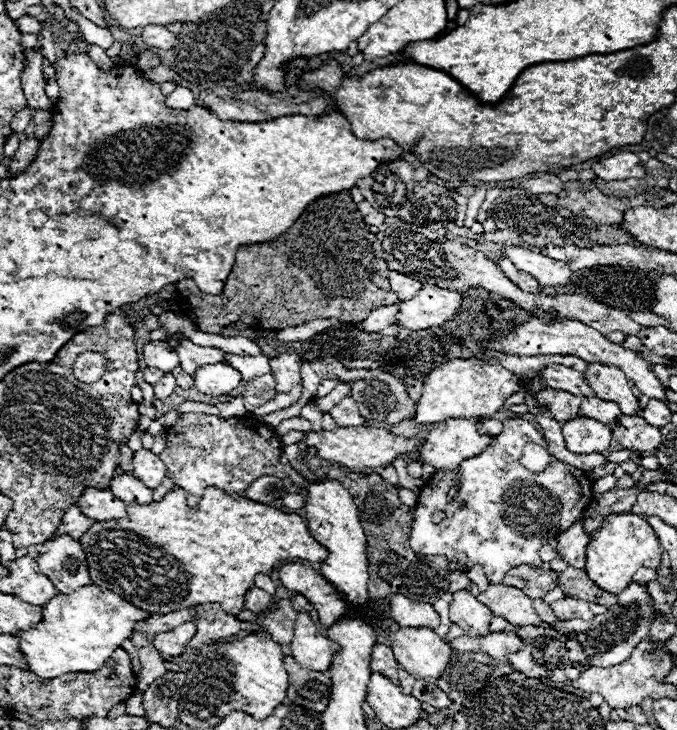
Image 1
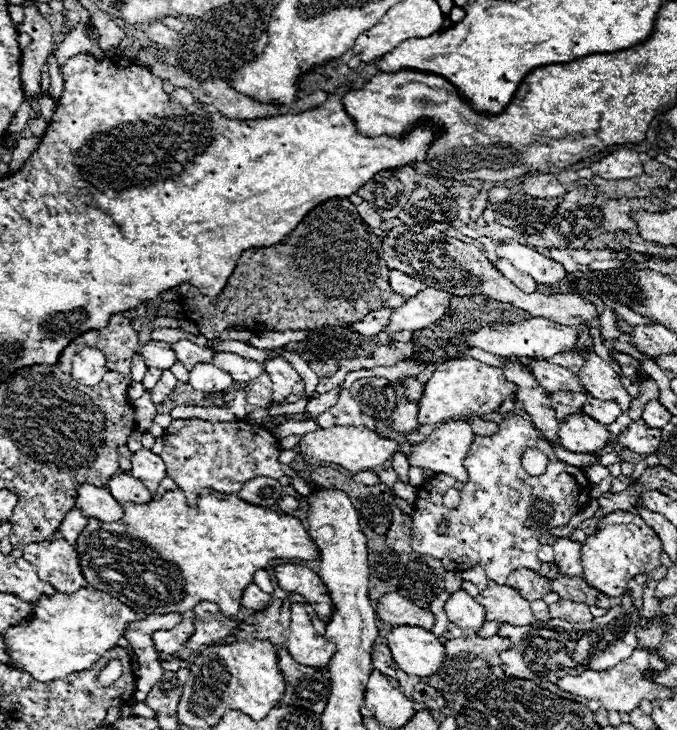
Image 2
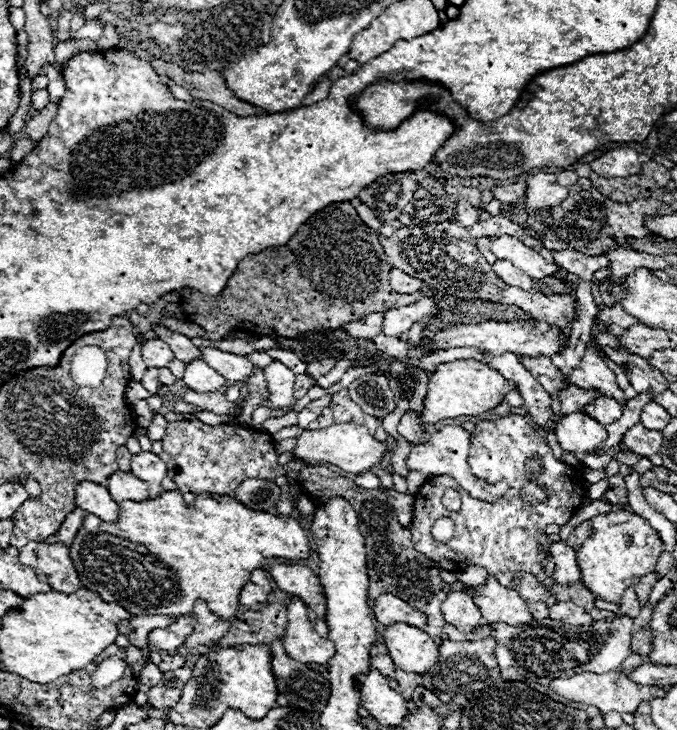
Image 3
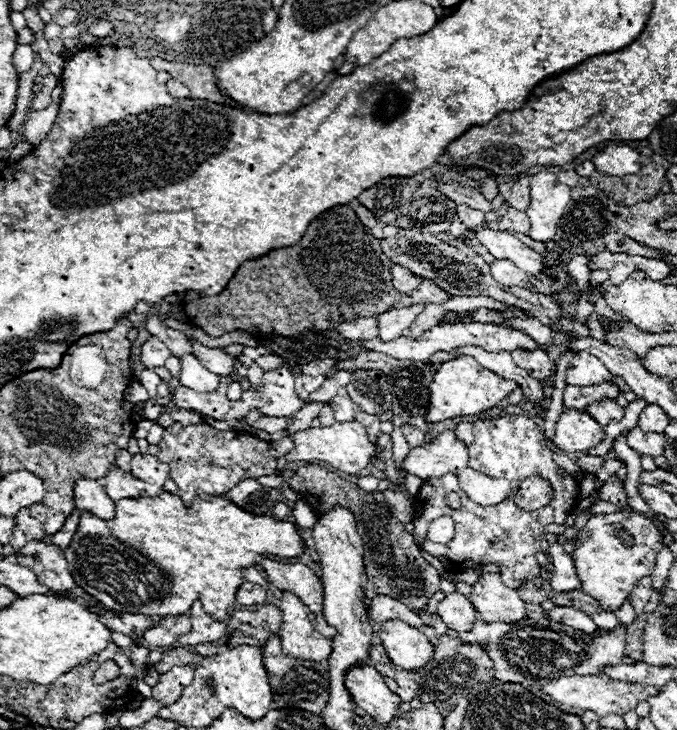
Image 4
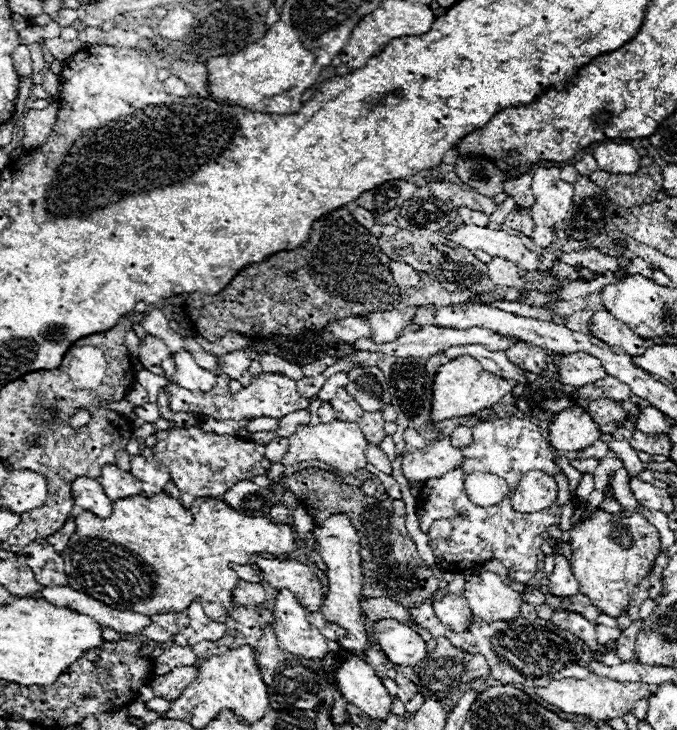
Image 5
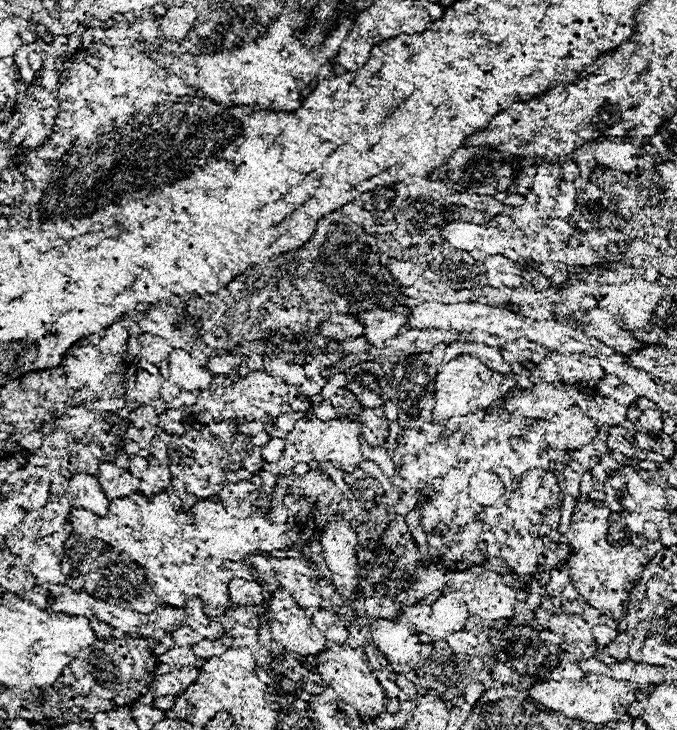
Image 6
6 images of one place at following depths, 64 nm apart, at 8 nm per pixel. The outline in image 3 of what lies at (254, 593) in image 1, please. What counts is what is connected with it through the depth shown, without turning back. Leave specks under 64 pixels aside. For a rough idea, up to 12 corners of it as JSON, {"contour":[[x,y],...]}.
{"contour":[[248,582],[240,592],[240,604],[252,610],[266,606],[268,594]]}

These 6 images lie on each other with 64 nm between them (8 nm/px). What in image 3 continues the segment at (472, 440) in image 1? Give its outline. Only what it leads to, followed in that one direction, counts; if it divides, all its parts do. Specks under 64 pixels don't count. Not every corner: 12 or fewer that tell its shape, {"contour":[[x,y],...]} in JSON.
{"contour":[[444,426],[412,446],[406,464],[424,476],[452,476],[468,494],[498,500],[506,482],[478,488],[466,458],[470,434]]}

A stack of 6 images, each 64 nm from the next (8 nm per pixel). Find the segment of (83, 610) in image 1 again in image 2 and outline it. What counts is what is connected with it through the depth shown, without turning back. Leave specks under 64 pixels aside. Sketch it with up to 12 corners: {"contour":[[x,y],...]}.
{"contour":[[92,586],[42,596],[6,630],[12,666],[38,682],[92,668],[130,606]]}

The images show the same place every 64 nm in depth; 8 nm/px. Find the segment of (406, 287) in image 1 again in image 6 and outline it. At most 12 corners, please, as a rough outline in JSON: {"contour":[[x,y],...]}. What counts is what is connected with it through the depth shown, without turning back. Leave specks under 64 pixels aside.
{"contour":[[390,260],[390,272],[400,286],[414,286],[420,266],[408,260]]}

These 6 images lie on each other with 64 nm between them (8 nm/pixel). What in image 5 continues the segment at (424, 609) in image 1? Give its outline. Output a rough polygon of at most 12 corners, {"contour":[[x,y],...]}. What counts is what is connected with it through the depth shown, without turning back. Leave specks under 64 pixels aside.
{"contour":[[386,596],[364,598],[364,616],[414,624],[402,604]]}

